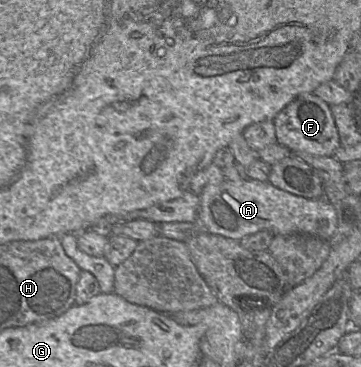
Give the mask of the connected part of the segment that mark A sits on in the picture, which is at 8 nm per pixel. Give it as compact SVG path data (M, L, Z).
M246 178L208 186L199 197L198 226L211 234L233 240L267 230L274 236L306 234L329 241L336 233L337 215L324 198L307 199L273 186L269 181Z

